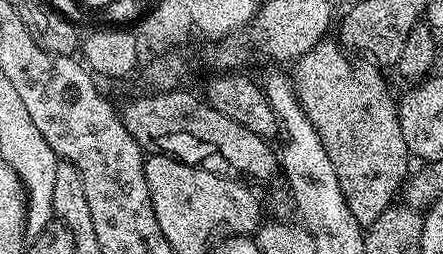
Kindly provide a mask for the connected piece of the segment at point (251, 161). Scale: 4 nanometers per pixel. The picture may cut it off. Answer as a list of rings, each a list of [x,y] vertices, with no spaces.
[[[156,90],[150,91],[148,94],[150,96],[137,96],[134,100],[129,100],[125,104],[125,109],[120,109],[119,115],[121,121],[127,126],[127,134],[131,134],[131,138],[135,138],[135,142],[139,145],[142,150],[146,153],[153,154],[164,154],[166,156],[174,156],[176,160],[182,160],[185,164],[190,164],[196,168],[202,168],[208,172],[215,172],[218,176],[223,176],[226,178],[236,178],[241,182],[249,182],[245,180],[269,180],[273,175],[278,175],[279,172],[279,156],[272,148],[270,141],[266,137],[255,134],[251,130],[247,130],[247,126],[239,126],[239,122],[235,122],[231,118],[227,118],[227,114],[219,114],[219,110],[215,110],[209,105],[200,95],[192,96],[189,92],[181,92],[182,90],[174,90],[172,92],[159,92]]]

